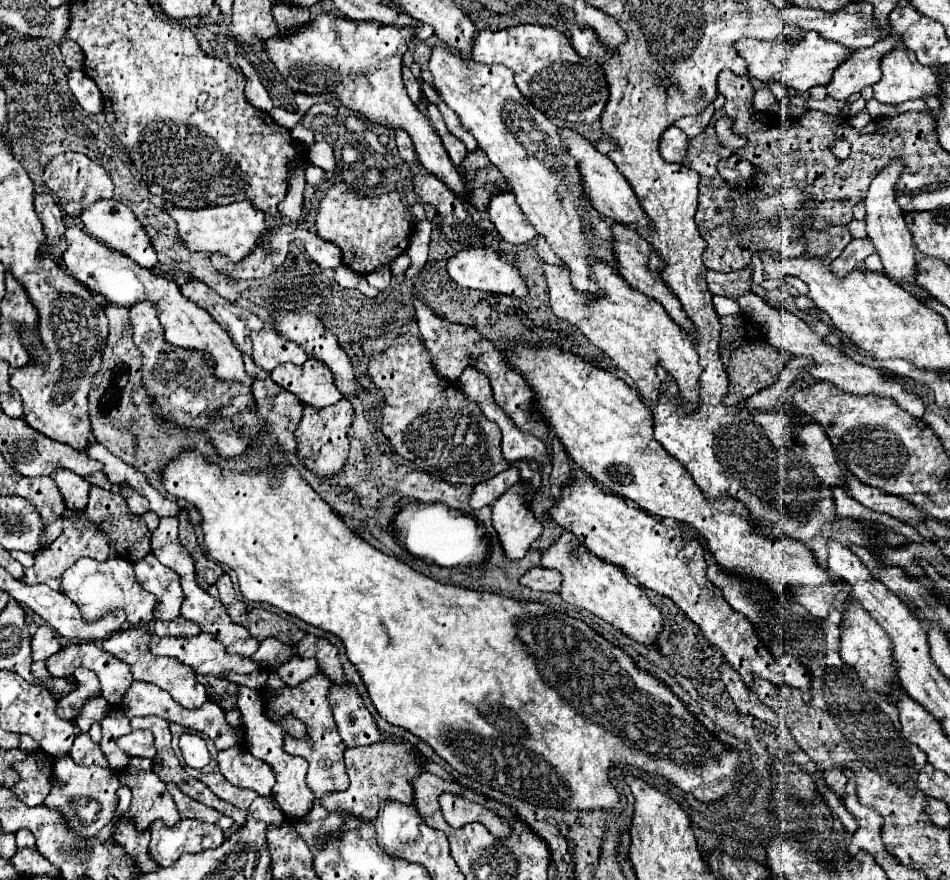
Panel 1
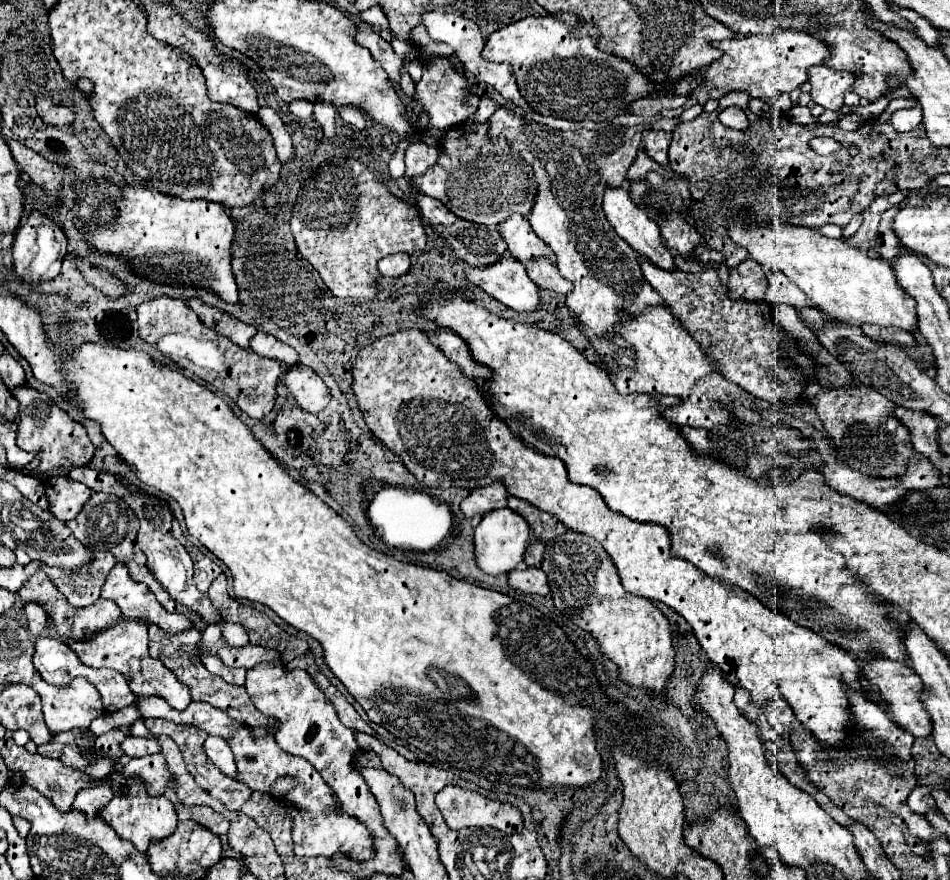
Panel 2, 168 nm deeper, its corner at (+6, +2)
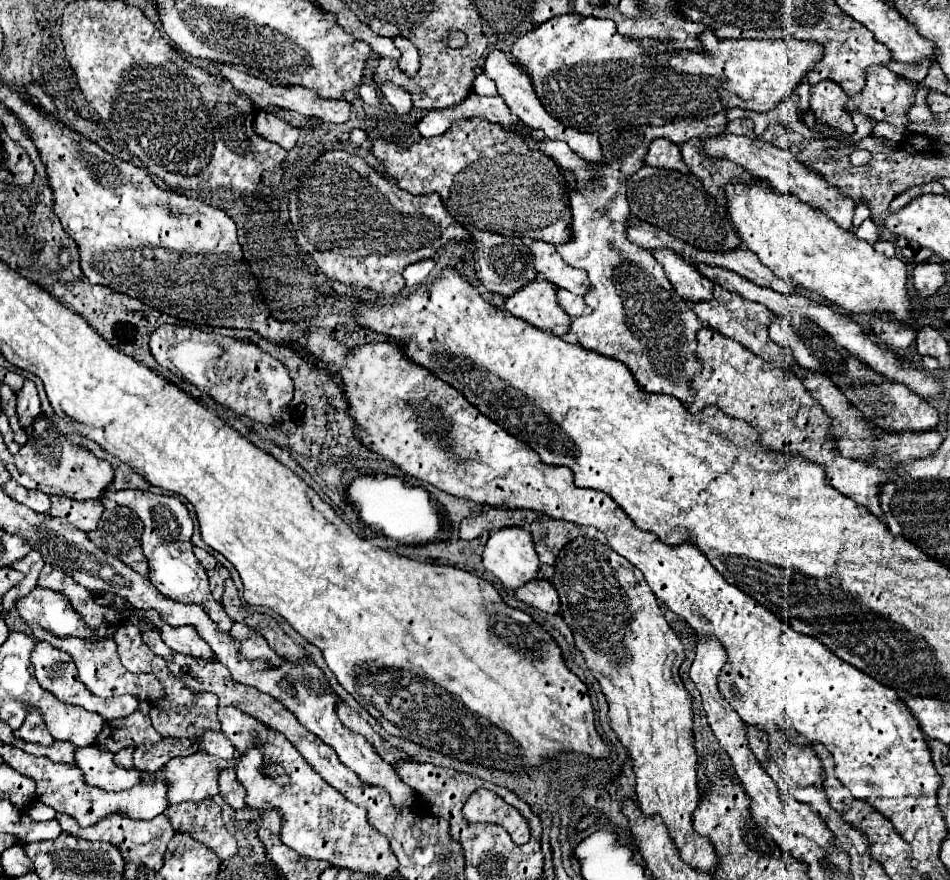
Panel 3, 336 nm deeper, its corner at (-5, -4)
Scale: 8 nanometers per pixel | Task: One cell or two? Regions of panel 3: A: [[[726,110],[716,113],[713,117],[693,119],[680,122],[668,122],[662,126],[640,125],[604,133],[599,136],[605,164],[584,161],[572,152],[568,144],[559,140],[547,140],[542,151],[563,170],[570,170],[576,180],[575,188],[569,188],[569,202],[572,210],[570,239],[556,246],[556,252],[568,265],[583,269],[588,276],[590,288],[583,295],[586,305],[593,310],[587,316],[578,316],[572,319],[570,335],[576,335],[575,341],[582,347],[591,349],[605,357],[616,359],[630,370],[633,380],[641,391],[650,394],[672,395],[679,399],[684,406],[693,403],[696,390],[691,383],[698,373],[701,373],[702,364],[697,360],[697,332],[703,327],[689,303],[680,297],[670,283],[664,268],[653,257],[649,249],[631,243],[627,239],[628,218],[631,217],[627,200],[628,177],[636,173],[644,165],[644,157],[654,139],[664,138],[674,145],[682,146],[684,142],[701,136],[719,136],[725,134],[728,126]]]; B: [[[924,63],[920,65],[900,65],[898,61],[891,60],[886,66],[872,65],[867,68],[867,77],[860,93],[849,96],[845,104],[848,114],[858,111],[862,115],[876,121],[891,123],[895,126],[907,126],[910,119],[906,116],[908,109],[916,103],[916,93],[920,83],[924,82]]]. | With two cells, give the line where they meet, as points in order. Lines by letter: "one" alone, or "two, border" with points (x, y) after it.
A: one
B: two, border (885, 66), (898, 76), (919, 83)

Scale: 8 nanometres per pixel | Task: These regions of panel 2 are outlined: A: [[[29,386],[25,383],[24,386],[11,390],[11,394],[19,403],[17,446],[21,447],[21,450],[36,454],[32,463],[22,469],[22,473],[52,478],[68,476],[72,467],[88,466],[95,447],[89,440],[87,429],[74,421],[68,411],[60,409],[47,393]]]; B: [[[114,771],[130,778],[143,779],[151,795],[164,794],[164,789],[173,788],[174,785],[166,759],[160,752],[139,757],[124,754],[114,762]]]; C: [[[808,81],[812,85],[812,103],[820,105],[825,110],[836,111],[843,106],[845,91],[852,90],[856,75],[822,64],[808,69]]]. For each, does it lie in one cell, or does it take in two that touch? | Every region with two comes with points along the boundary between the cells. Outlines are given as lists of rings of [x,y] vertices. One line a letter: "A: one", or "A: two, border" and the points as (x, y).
A: one
B: one
C: one

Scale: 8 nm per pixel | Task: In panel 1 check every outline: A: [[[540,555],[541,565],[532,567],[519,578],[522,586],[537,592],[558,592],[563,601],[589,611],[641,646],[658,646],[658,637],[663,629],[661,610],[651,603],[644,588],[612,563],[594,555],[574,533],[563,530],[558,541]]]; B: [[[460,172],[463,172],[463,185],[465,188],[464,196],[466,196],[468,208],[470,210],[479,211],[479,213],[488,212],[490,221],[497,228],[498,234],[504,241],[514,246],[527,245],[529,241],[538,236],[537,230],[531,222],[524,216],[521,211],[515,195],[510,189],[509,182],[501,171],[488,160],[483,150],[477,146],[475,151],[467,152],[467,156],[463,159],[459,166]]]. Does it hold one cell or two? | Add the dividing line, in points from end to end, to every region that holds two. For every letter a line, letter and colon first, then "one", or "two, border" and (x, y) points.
A: two, border (540, 566), (555, 569), (560, 574), (561, 581), (558, 591)
B: two, border (511, 192), (495, 192), (490, 197), (488, 211)

